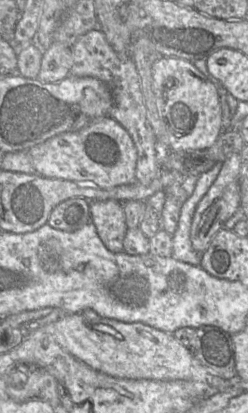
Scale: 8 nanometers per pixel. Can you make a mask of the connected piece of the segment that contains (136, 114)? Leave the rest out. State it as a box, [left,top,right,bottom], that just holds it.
[70,30,161,185]

